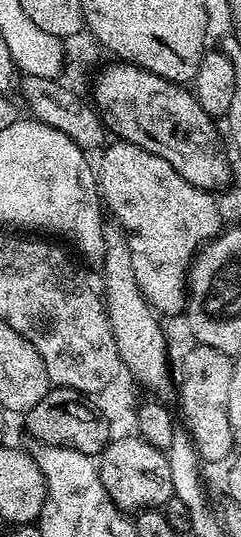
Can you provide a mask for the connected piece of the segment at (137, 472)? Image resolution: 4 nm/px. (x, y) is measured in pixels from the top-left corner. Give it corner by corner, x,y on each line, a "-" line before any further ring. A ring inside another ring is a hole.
139,435
113,439
98,457
102,486
125,513
135,514
146,508
160,508
173,499
170,462
161,449
150,446

